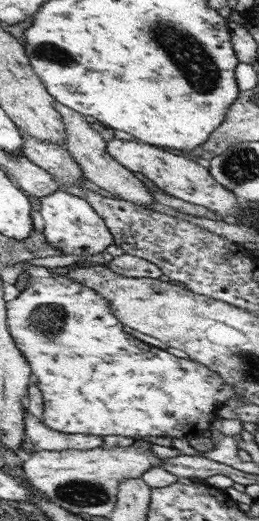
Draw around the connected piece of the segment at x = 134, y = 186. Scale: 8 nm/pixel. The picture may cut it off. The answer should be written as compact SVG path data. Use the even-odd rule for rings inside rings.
M55 101L53 105L60 111L63 123L65 123L67 137L65 137L64 147L67 152L71 154L71 158L81 166L83 175L87 180L95 183L97 187L109 191L112 195L121 197L122 200L141 204L142 206L158 202L153 198L153 194L151 194L149 188L147 188L129 168L126 168L124 164L121 164L118 160L113 159L112 154L108 151L108 143L89 125L81 112L73 111L73 108L59 104L57 101Z

